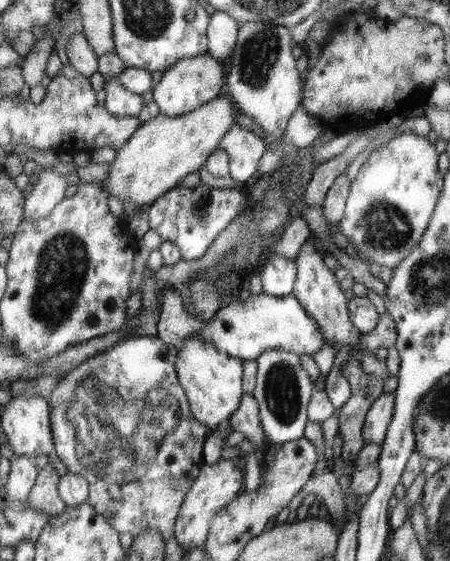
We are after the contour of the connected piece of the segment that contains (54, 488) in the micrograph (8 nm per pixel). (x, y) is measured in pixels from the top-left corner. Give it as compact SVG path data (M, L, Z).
M47 465L39 471L34 486L30 490L29 506L35 510L41 510L48 517L58 516L67 506L58 495L58 484L61 476L56 473L54 467Z

